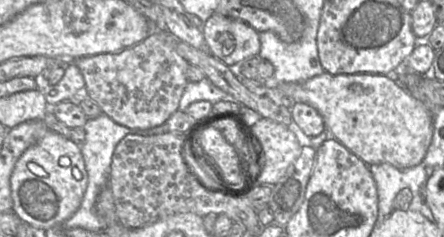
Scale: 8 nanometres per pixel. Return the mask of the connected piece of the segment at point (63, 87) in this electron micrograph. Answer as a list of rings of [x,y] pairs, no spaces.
[[[71,63],[65,67],[62,79],[55,85],[50,85],[42,73],[34,77],[37,90],[40,91],[49,105],[54,105],[67,100],[74,100],[82,95],[85,90],[85,81],[79,68]]]

